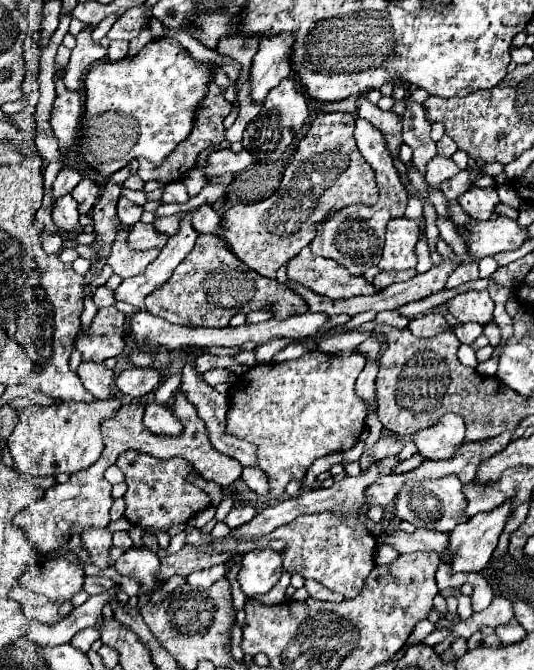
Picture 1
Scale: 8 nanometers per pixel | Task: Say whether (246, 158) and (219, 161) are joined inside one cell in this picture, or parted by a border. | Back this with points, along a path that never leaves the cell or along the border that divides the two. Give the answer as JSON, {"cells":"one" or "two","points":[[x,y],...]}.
{"cells":"one","points":[[232,160]]}

